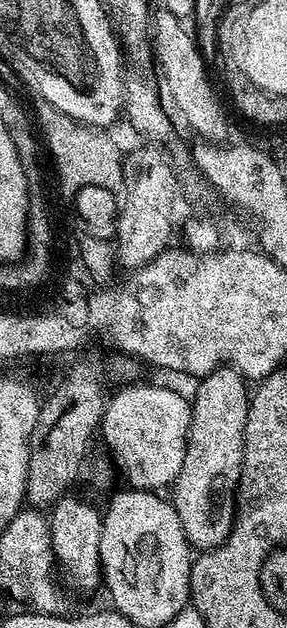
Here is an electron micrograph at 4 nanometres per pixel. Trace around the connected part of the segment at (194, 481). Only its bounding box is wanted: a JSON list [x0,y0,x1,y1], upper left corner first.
[172,365,252,552]

